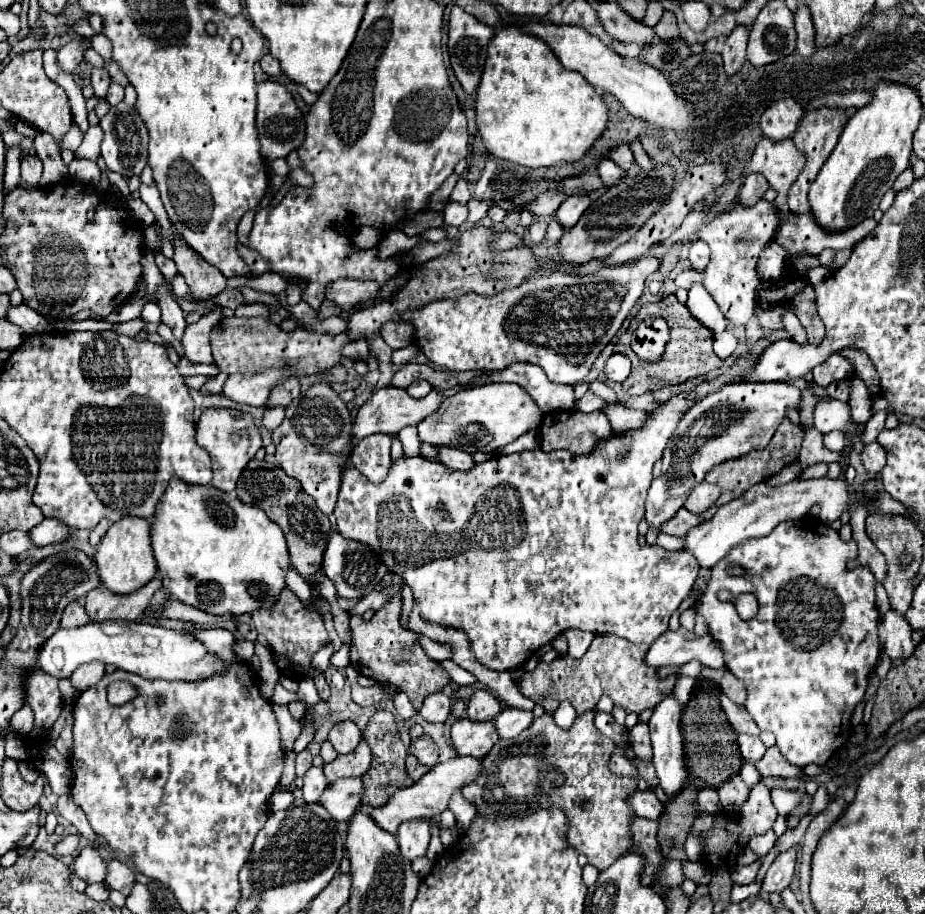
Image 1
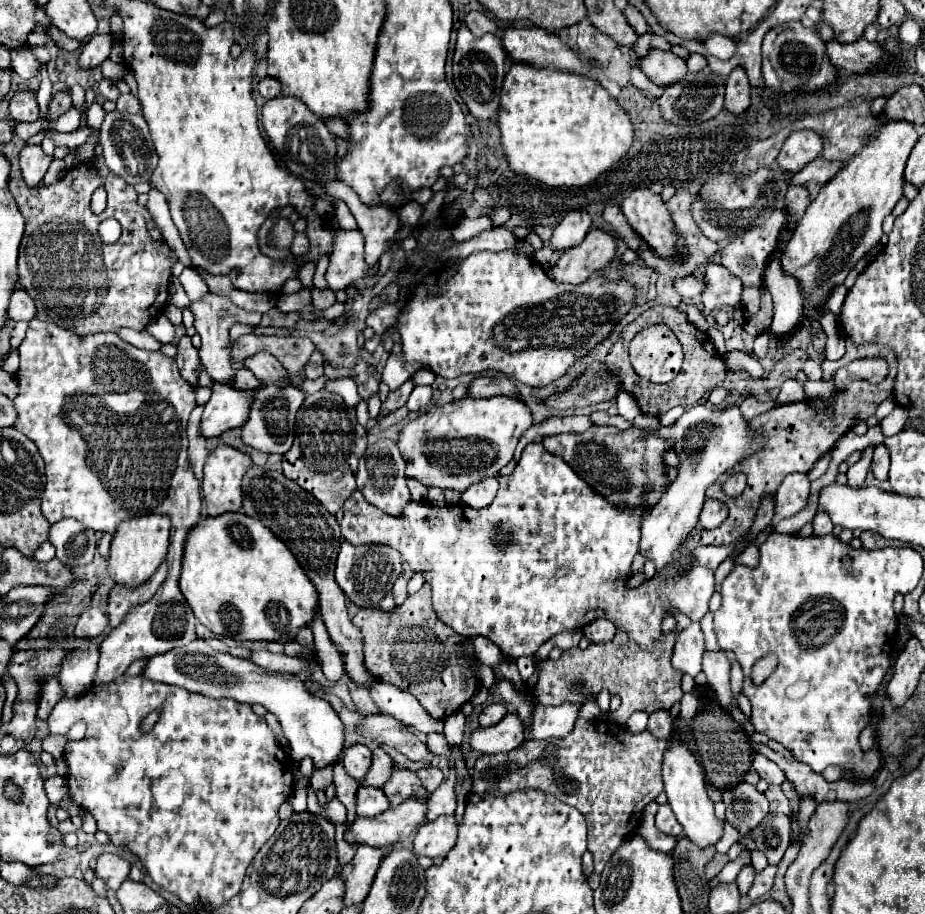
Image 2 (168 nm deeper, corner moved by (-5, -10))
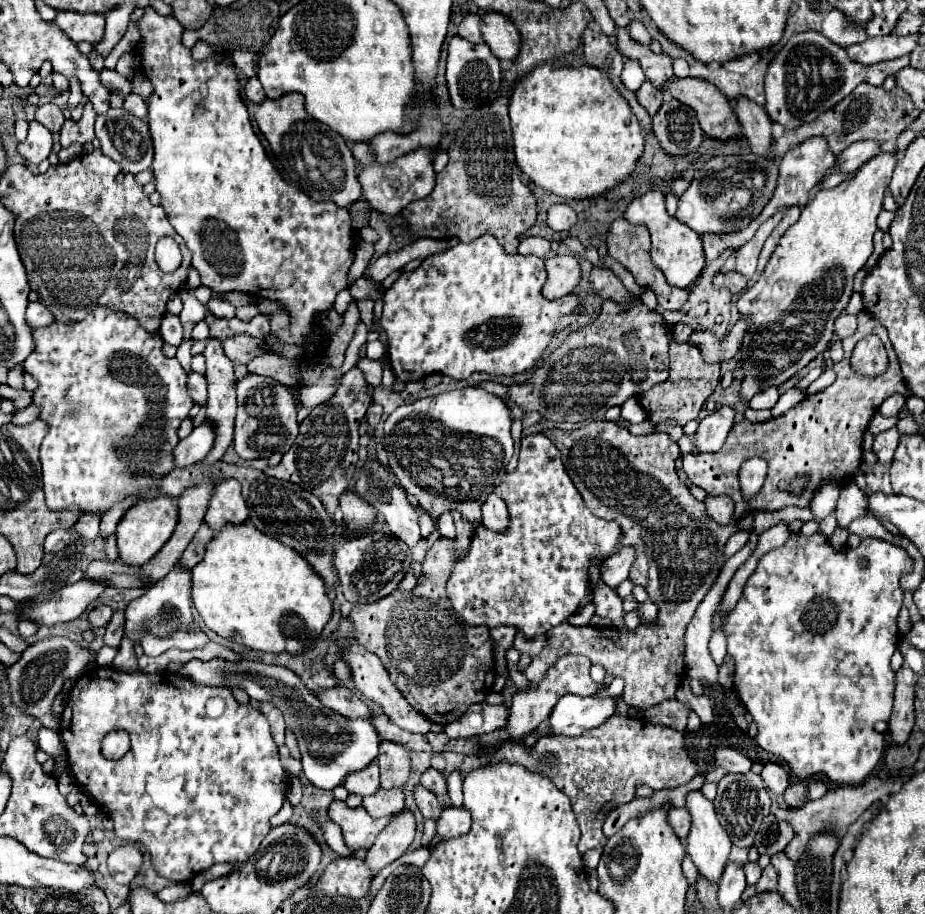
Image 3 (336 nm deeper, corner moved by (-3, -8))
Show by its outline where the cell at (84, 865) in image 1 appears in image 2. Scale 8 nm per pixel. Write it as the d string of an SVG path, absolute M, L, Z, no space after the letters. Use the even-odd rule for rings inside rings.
M104 853L98 857L98 863L96 863L96 875L100 879L106 881L106 885L110 889L118 889L130 875L130 861L122 855L116 855L116 853Z

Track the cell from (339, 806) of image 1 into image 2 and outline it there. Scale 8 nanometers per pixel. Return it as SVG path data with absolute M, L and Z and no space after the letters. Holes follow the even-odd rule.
M360 787L358 789L358 815L376 817L390 807L390 801L380 787Z

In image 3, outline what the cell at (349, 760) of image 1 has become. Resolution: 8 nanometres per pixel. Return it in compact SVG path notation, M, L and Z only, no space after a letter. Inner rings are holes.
M384 741L380 745L380 753L378 753L376 763L380 767L380 785L384 789L402 787L408 781L410 757L400 745Z

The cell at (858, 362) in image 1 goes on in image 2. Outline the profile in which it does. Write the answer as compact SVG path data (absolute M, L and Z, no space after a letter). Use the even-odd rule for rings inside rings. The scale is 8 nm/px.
M850 339L846 341L846 355L838 361L824 361L822 363L822 379L824 381L832 381L834 373L848 365L850 361L854 359L862 359L862 357L886 357L888 361L888 377L878 383L878 385L872 385L868 381L852 381L848 383L846 387L836 387L834 393L830 397L814 397L814 399L804 399L804 401L798 401L798 403L790 403L790 405L780 405L780 407L774 407L758 417L754 417L750 421L750 429L758 429L758 431L764 431L768 437L766 437L766 443L764 447L754 453L754 455L744 458L738 465L734 465L726 475L732 475L736 471L744 471L746 477L748 477L748 485L744 489L744 493L740 497L726 497L720 489L720 483L722 479L718 479L708 491L706 495L708 497L716 497L720 501L724 501L730 509L730 515L728 519L712 529L712 531L706 531L706 529L696 529L694 537L690 539L694 545L730 545L734 541L738 541L754 523L754 515L758 511L758 505L760 505L760 499L764 495L776 495L776 489L778 485L782 483L782 479L788 475L788 473L810 473L812 465L824 455L828 453L830 449L834 449L836 441L846 433L850 431L858 421L866 421L868 417L872 417L876 413L876 407L892 395L892 389L894 389L894 377L896 377L896 355L890 347L886 345L880 345L880 343L864 343L864 345L856 345L852 343Z

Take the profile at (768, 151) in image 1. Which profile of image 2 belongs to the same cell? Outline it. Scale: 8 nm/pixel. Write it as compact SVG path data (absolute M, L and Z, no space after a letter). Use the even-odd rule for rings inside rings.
M814 159L812 163L808 163L808 167L804 167L802 171L798 171L796 175L788 175L792 185L804 185L808 189L816 189L826 185L840 169L844 167L842 161L826 161L826 159Z

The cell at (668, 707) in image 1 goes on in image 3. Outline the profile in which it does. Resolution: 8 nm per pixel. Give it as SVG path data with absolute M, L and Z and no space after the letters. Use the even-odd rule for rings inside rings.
M688 791L686 793L686 809L688 809L690 817L692 817L692 827L690 827L690 833L688 833L686 851L692 857L694 865L698 867L698 873L702 877L706 877L710 881L718 881L720 875L722 875L722 869L726 865L726 859L730 855L730 847L732 847L730 835L726 833L726 829L722 829L718 817L716 817L712 801L708 801L702 795L702 791Z

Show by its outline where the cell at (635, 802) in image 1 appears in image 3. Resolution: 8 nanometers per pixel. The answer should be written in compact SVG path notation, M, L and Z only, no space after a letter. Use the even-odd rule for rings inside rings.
M670 807L670 809L668 809L668 823L670 823L670 827L674 829L676 837L678 837L682 843L686 843L686 835L688 835L688 831L690 831L690 815L688 815L688 811L686 811L684 807L682 807L682 809Z

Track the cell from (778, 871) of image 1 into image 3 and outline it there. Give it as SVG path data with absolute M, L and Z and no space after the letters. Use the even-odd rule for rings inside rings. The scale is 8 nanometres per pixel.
M870 777L864 785L846 785L846 787L834 787L830 789L822 799L816 801L808 801L804 807L800 809L776 809L774 815L782 821L788 821L796 833L796 837L790 841L790 845L786 847L786 855L798 863L798 857L802 857L806 853L806 845L810 843L810 837L824 833L824 831L834 831L836 835L840 835L846 827L850 827L872 803L880 801L882 797L886 797L890 793L892 783L884 783L878 777Z

